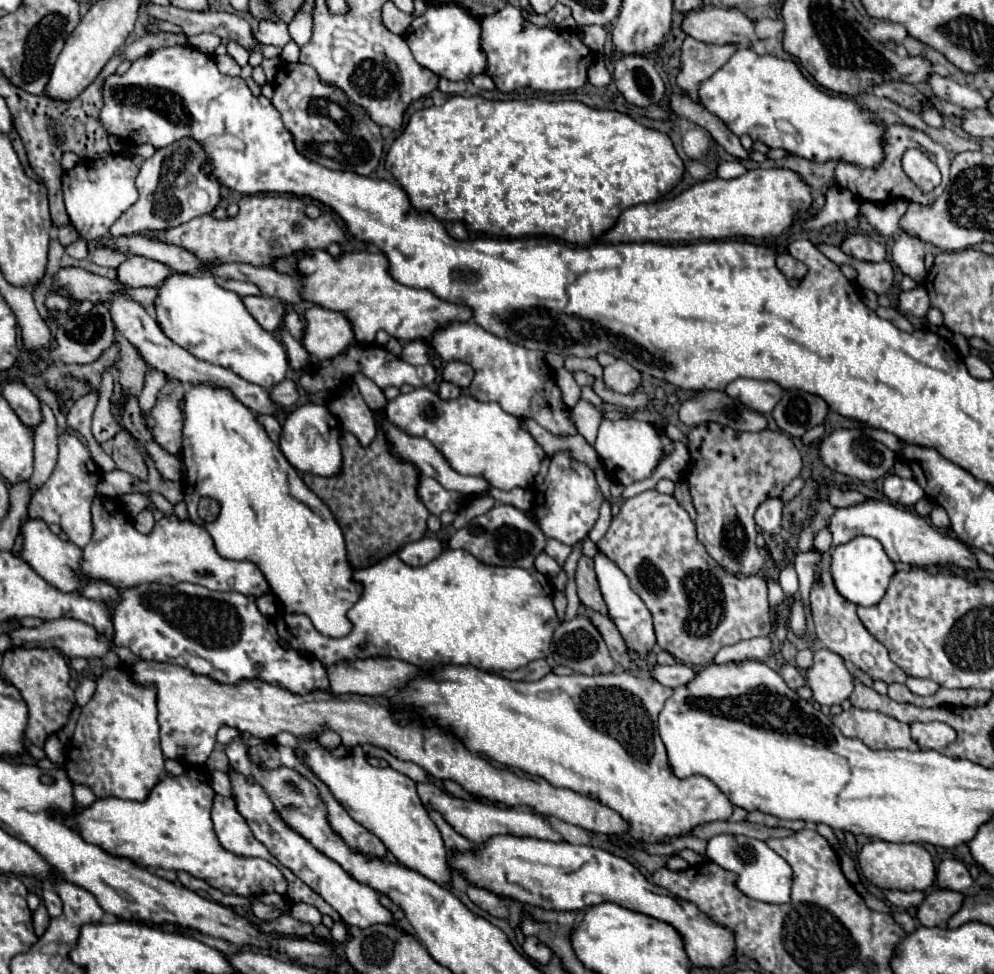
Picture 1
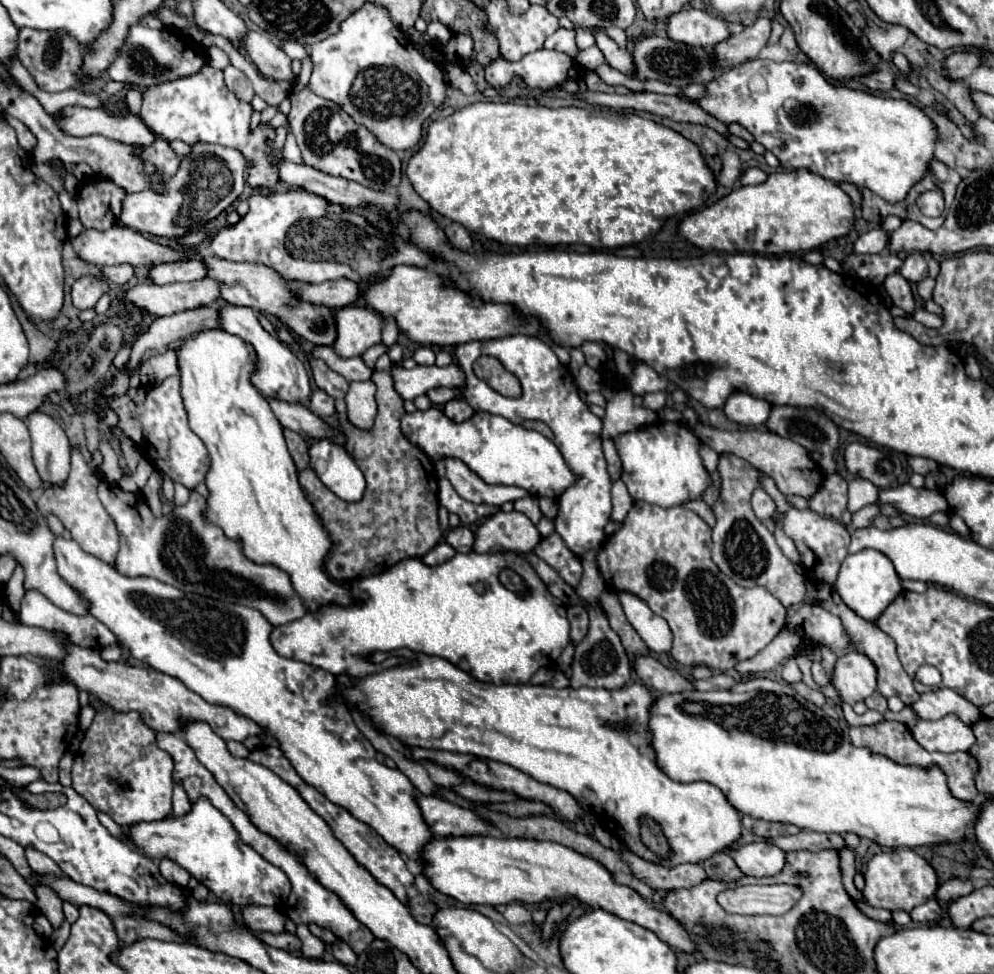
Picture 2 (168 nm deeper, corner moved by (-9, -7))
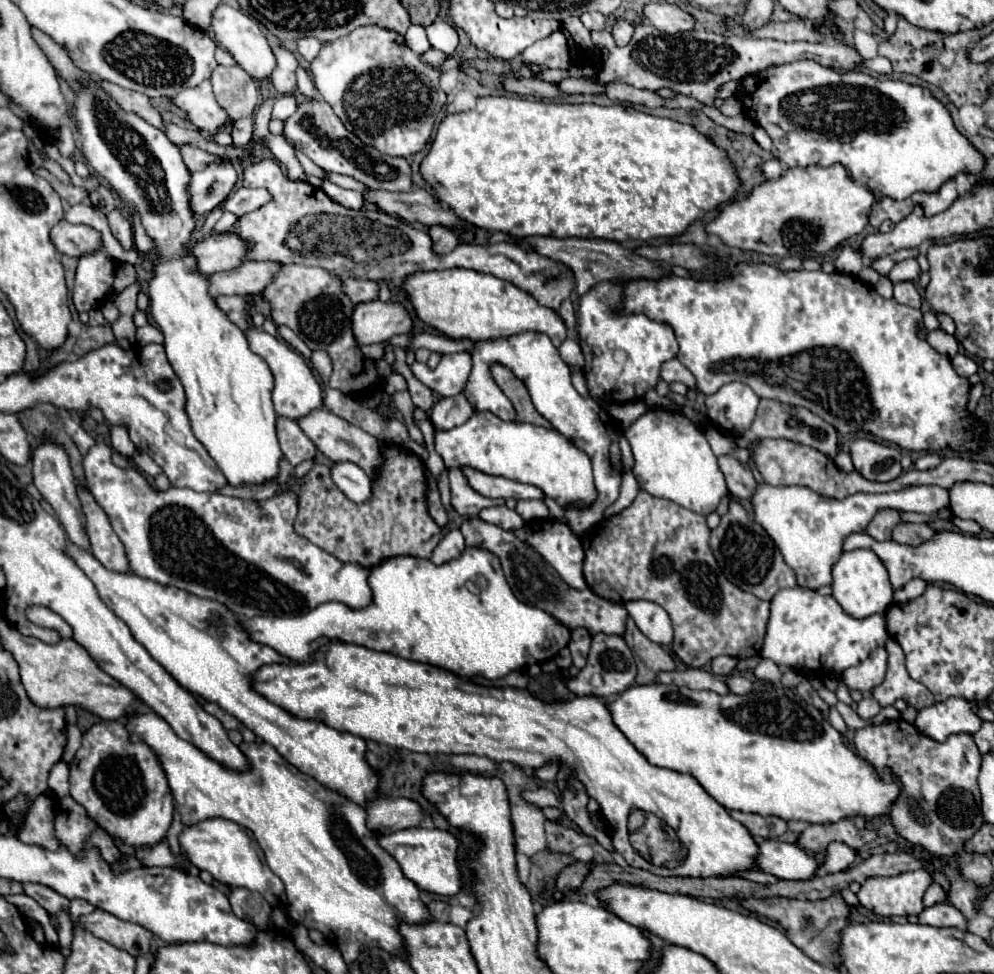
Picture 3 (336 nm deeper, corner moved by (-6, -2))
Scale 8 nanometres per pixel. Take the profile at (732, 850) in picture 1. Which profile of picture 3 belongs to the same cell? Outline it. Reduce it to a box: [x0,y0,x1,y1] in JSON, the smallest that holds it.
[756,840,820,880]

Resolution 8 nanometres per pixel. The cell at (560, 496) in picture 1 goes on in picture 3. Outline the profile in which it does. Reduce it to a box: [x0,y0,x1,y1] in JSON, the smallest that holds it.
[464,332,622,536]

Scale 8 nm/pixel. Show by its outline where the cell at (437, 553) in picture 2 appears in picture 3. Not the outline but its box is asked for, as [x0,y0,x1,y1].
[430,528,466,564]

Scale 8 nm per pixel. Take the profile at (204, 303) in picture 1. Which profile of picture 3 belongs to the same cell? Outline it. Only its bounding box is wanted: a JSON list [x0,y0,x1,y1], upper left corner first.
[246,328,324,420]

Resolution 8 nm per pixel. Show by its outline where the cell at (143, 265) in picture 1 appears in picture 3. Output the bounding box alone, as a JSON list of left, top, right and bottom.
[192,232,250,276]

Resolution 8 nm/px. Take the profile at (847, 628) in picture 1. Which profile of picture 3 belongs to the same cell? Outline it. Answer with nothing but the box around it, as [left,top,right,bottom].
[872,640,936,710]

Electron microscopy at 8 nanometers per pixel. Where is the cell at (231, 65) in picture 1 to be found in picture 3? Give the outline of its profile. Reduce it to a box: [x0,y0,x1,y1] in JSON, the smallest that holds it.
[212,66,260,124]

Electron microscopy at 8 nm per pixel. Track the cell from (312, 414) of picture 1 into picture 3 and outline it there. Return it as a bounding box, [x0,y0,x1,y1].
[332,462,372,502]

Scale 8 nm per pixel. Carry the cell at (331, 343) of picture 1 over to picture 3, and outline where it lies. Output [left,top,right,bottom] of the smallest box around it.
[352,300,412,346]

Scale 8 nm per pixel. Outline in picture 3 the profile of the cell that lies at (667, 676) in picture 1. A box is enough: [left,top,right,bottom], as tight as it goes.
[728,672,752,694]

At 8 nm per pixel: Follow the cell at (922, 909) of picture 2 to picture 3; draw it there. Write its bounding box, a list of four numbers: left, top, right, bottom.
[918,902,968,932]

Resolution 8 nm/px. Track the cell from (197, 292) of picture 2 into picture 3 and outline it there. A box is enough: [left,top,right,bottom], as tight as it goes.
[210,260,280,298]

